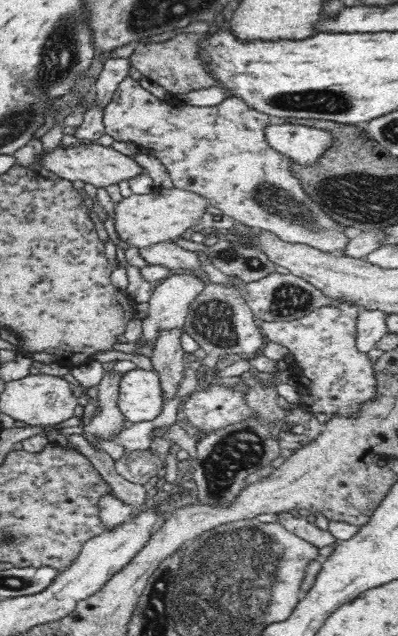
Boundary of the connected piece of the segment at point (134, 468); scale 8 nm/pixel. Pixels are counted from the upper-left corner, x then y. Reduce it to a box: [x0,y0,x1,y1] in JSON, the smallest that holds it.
[116,450,164,482]

